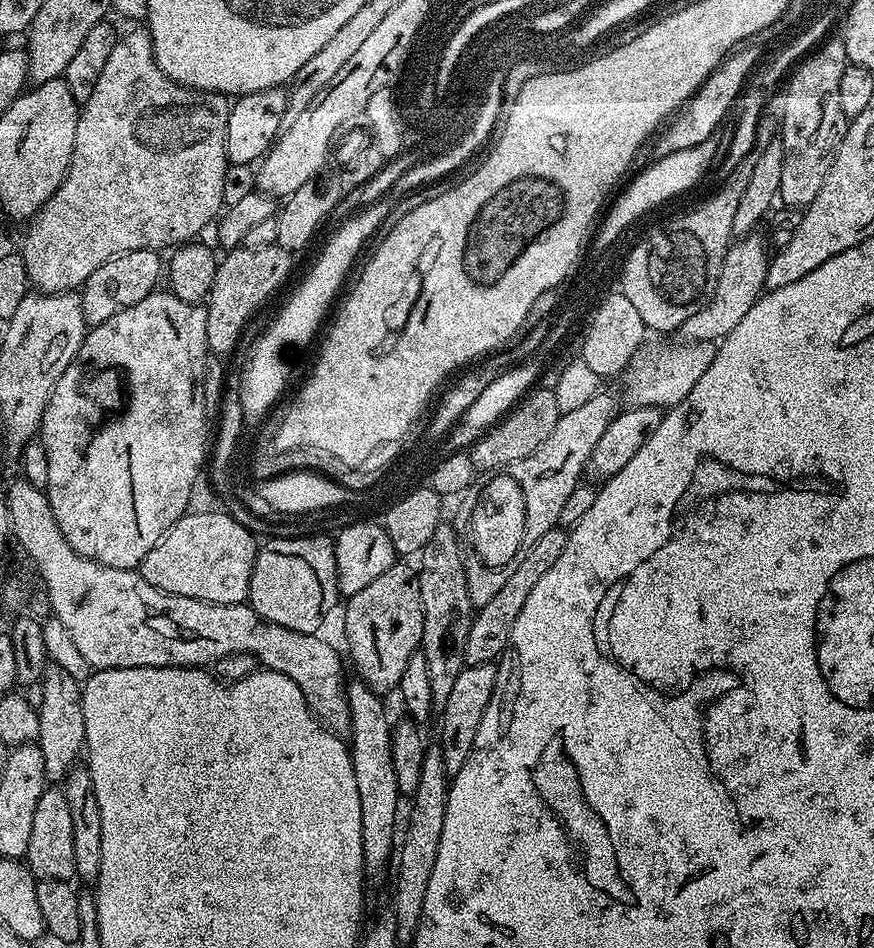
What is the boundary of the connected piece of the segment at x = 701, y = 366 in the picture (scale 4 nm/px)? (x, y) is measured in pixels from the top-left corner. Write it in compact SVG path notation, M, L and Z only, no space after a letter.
M680 342L677 348L641 347L628 364L624 380L624 392L628 395L627 403L632 406L650 406L667 410L674 404L681 404L688 399L690 390L694 390L694 382L706 374L706 366L714 362L716 344L706 342Z

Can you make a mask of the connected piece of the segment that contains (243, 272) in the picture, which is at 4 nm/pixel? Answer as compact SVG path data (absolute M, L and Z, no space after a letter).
M241 246L233 248L228 256L216 265L214 282L210 286L210 294L206 301L208 309L208 325L206 326L206 342L209 353L224 358L227 352L236 348L248 319L279 290L292 268L293 257L285 248L269 246L266 248L250 248Z

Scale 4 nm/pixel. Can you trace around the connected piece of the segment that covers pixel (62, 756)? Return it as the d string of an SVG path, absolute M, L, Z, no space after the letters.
M55 666L44 669L39 683L42 690L42 706L37 711L38 734L36 740L42 750L42 762L46 762L49 781L60 782L71 768L77 767L79 758L85 751L86 718L82 714L82 684L70 676L66 670Z

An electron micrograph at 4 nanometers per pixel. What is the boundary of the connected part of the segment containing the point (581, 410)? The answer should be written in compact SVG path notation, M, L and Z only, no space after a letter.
M598 390L582 406L569 412L561 412L558 422L554 422L554 430L550 430L546 442L538 446L526 458L510 460L502 470L510 470L510 476L520 481L518 490L522 498L522 532L530 534L532 541L538 542L546 530L557 527L560 523L562 506L566 498L574 494L574 490L582 483L590 454L594 454L594 446L598 446L598 438L606 434L606 428L616 417L618 405L610 393Z

